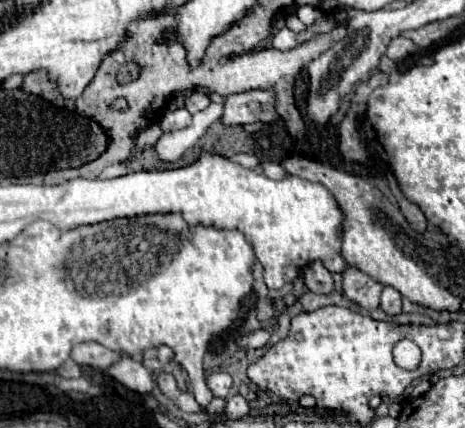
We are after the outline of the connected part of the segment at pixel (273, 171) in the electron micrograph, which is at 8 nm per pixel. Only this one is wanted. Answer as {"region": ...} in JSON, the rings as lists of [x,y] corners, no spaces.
{"region":[[[263,161],[261,163],[261,167],[263,167],[263,173],[267,175],[267,177],[271,177],[271,179],[283,179],[287,173],[283,171],[283,167],[281,165],[277,165],[277,163],[271,163],[271,161]]]}

